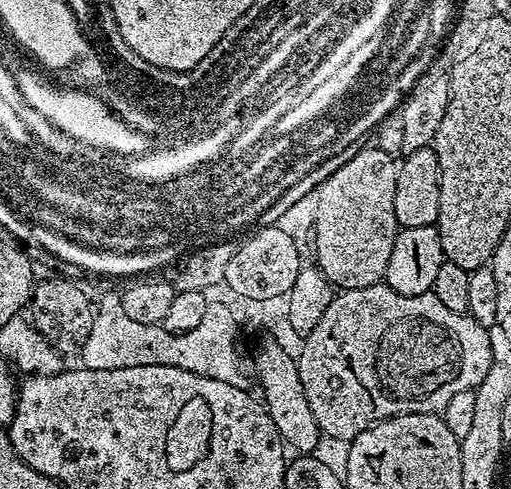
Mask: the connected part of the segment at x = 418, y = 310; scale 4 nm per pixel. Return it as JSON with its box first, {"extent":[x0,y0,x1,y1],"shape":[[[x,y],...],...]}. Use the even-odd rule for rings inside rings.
{"extent":[296,281,492,442],"shape":[[[385,281],[377,282],[364,288],[352,288],[335,293],[324,311],[324,316],[320,317],[309,334],[305,335],[302,351],[296,354],[300,381],[303,384],[304,392],[307,394],[308,404],[311,405],[312,414],[315,416],[316,424],[321,433],[330,437],[339,437],[349,442],[350,439],[374,425],[375,422],[382,421],[383,418],[392,418],[395,414],[438,414],[456,396],[456,392],[462,392],[471,388],[477,388],[480,380],[488,374],[488,368],[492,364],[492,344],[490,343],[490,332],[487,327],[474,318],[466,314],[452,312],[452,308],[444,308],[440,300],[436,300],[433,292],[428,294],[401,294],[387,285]]]}

